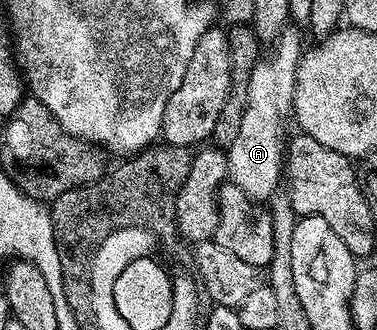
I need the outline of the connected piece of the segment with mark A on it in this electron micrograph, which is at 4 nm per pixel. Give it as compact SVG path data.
M285 27L279 32L270 46L271 54L268 57L266 54L257 67L253 67L241 131L231 148L226 150L230 184L241 187L245 195L260 203L274 198L280 192L285 177L287 117L289 121L295 104L295 68L305 52L305 44L299 38L298 31L291 28L295 27Z

